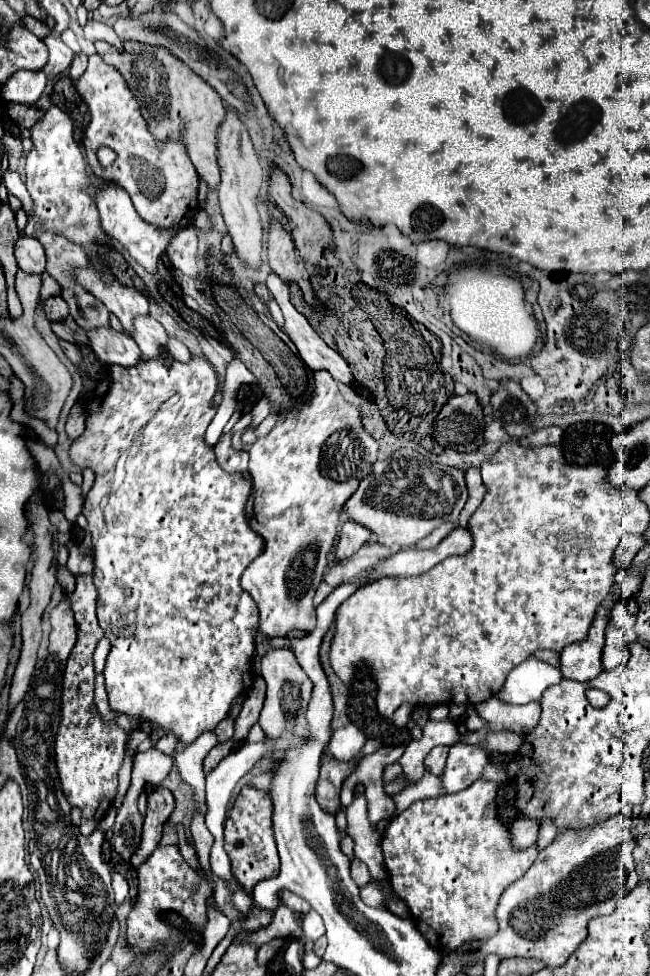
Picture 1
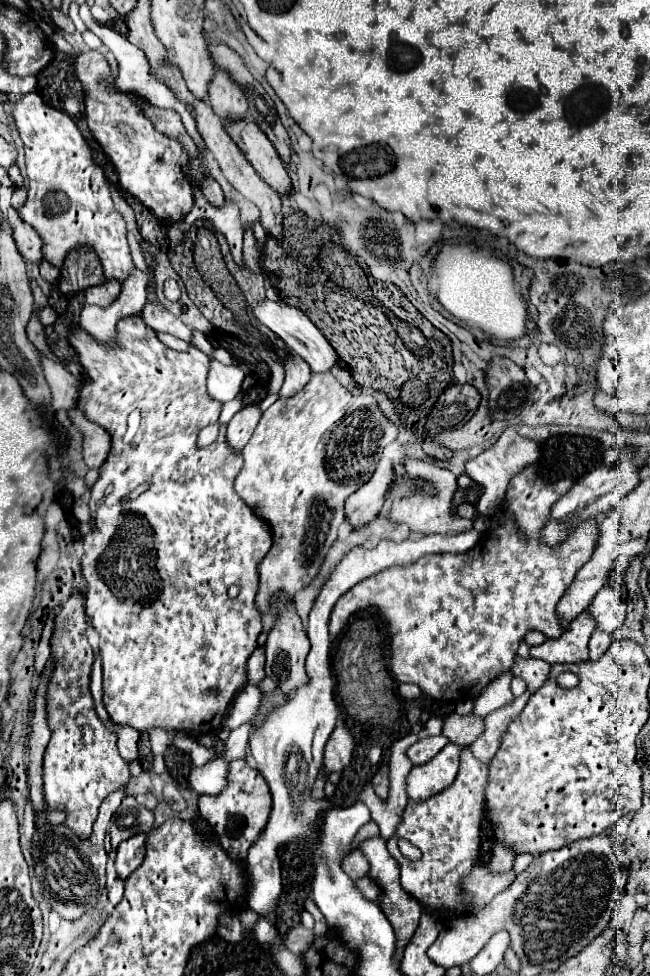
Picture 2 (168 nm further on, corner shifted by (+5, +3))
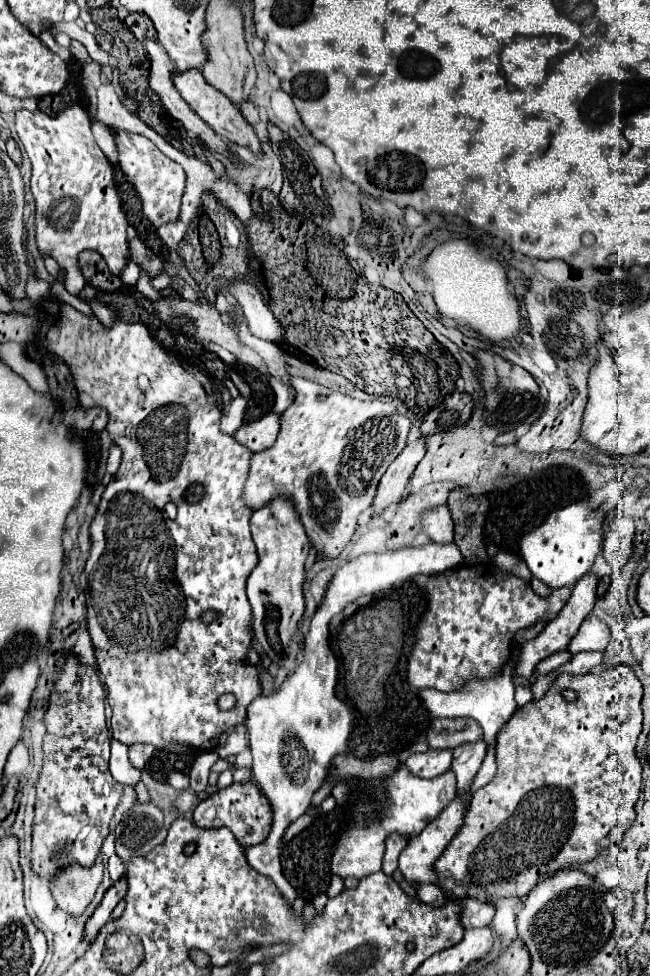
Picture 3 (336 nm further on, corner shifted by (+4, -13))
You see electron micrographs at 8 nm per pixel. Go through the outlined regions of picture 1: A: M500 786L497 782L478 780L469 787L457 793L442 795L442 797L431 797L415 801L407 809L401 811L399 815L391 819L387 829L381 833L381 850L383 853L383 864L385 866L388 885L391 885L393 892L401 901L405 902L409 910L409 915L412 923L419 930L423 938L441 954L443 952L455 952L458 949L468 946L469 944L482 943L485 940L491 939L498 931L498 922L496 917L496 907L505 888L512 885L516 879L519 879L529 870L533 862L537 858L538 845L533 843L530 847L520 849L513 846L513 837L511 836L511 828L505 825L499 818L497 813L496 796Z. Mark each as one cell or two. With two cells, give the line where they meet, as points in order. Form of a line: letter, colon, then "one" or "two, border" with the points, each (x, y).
A: one

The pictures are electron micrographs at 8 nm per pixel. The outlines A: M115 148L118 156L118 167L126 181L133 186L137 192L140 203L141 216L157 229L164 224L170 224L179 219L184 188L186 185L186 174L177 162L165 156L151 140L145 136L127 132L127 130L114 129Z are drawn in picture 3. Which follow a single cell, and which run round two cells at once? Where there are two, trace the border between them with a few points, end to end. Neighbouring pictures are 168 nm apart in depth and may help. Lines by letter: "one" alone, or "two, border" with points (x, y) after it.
A: one

